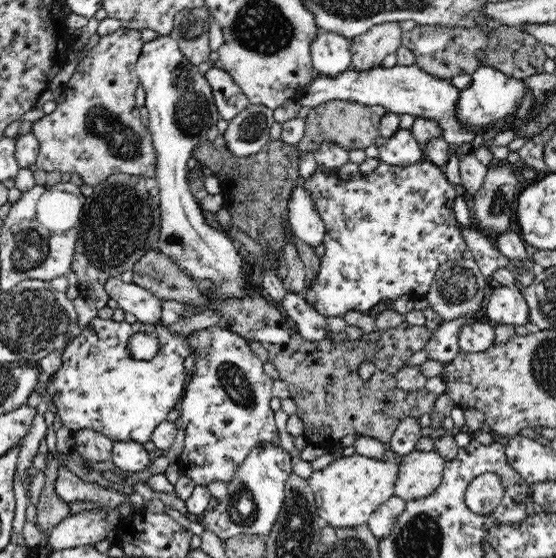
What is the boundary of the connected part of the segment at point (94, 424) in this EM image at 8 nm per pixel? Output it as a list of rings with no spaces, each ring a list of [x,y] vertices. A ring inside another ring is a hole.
[[[98,316],[84,326],[80,335],[73,339],[62,353],[61,368],[47,383],[46,391],[55,404],[58,417],[72,431],[88,427],[117,441],[137,441],[145,444],[152,439],[153,430],[167,419],[172,409],[179,408],[179,403],[185,393],[190,378],[185,372],[185,359],[192,352],[189,334],[171,332],[167,324],[160,322],[156,325],[141,323],[117,323],[111,318],[100,319]],[[135,333],[156,334],[159,338],[159,352],[149,360],[134,361],[129,356],[128,342]]]

